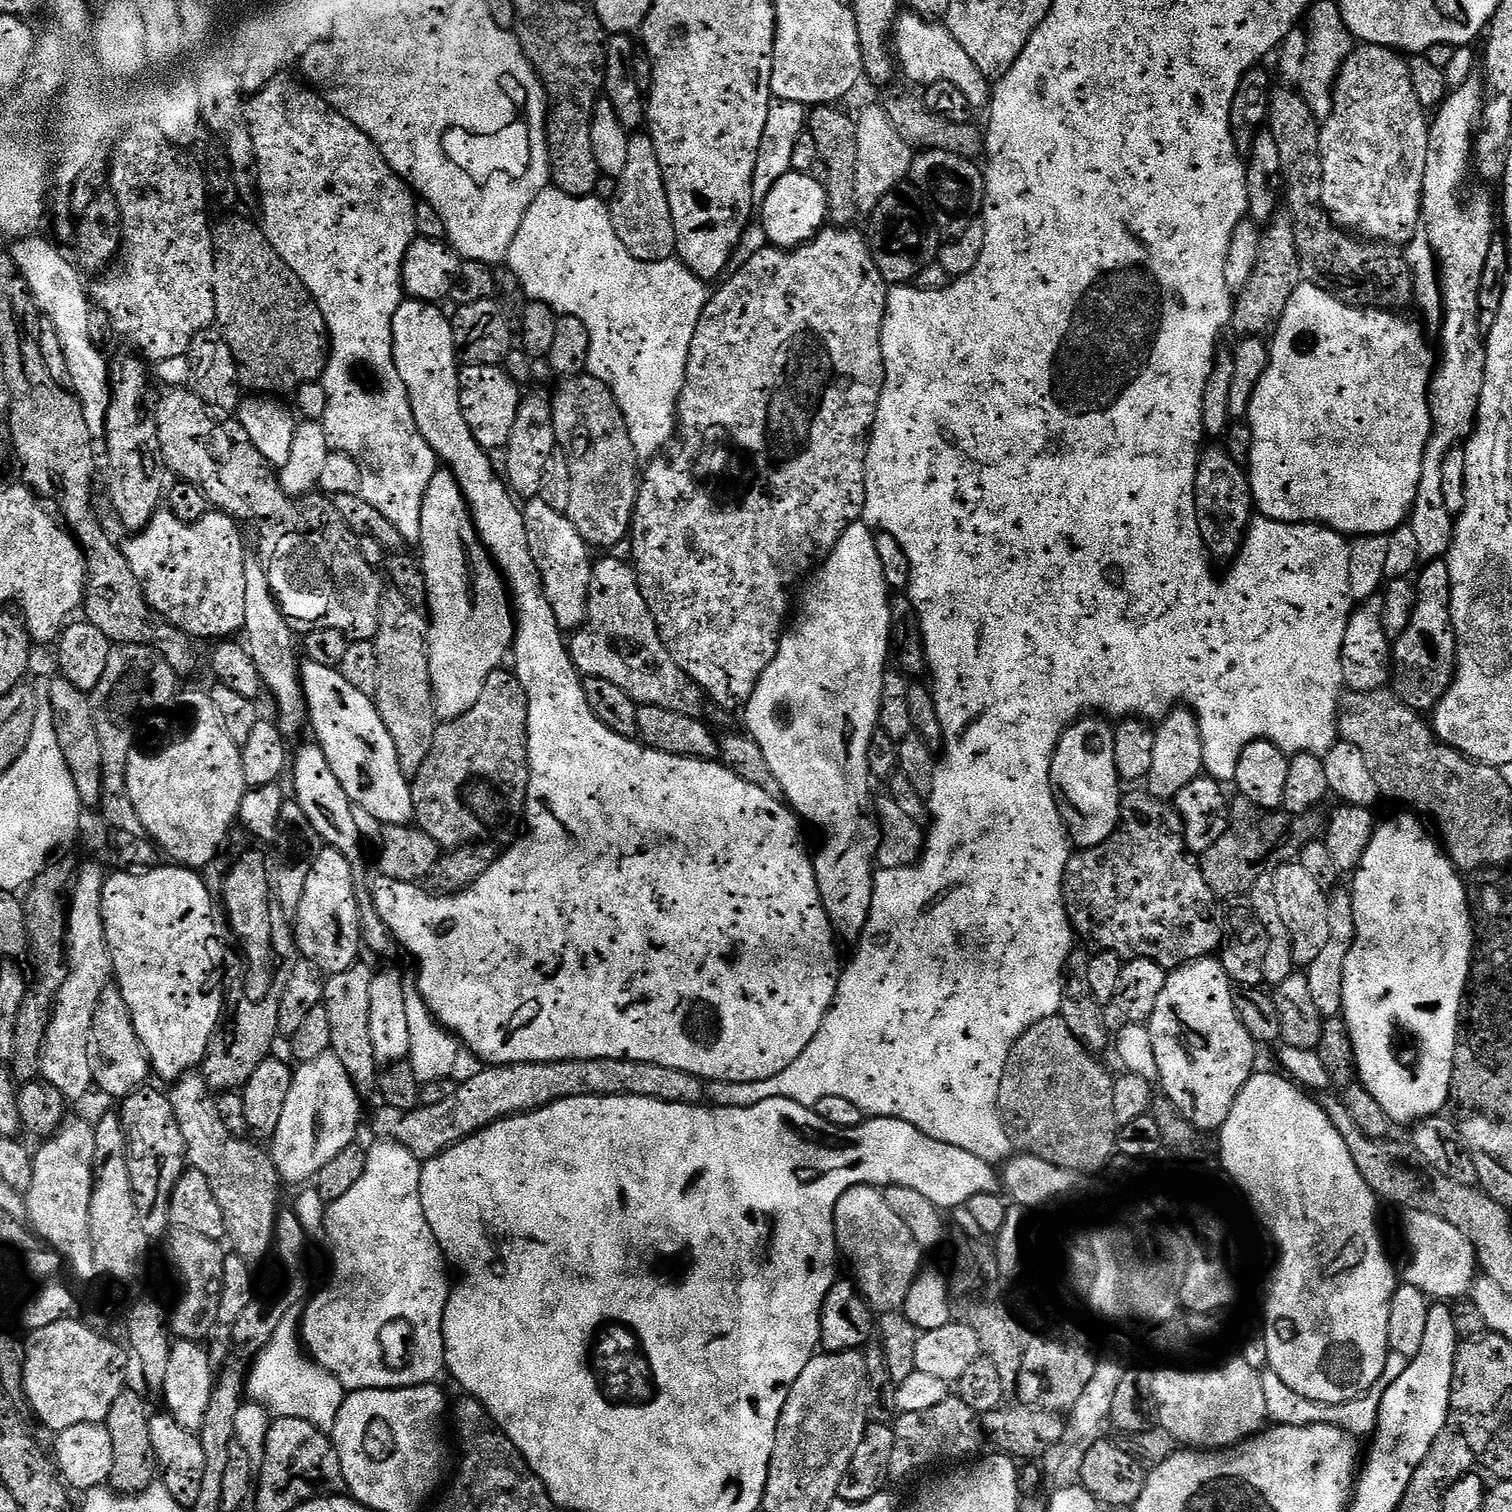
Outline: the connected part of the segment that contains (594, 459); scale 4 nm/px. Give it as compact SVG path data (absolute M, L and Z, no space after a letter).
M574 376L564 378L559 381L556 392L551 393L552 397L552 421L554 422L554 434L556 435L556 443L559 451L566 454L568 465L570 466L570 506L567 515L570 522L574 522L574 530L578 530L578 534L582 534L582 538L593 549L608 548L604 550L612 550L615 544L620 544L629 539L630 529L632 526L632 515L636 512L636 494L638 491L638 468L636 472L636 464L638 465L638 457L634 450L634 442L630 442L630 430L626 430L626 418L622 418L622 410L618 406L618 402L614 398L611 388L608 388L598 378L589 376Z

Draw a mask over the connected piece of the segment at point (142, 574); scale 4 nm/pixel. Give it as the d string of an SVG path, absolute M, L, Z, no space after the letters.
M167 510L154 514L154 518L138 534L123 541L124 556L134 570L134 578L144 591L144 599L162 618L166 618L178 630L200 640L219 641L232 638L244 627L246 618L246 566L244 553L246 545L240 537L241 525L225 512L209 510L198 522L187 524Z

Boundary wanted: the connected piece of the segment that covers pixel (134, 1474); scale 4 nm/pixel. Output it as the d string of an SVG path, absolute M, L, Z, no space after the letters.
M132 1390L118 1394L114 1406L110 1406L106 1423L110 1438L114 1442L114 1470L110 1474L108 1484L111 1491L121 1496L136 1496L157 1483L158 1469L154 1446L150 1442L149 1419L147 1402Z

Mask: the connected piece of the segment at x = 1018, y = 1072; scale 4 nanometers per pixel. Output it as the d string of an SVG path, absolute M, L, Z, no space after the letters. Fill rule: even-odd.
M1058 1014L1050 1018L1042 1018L1042 1022L1030 1026L1030 1030L1026 1030L1026 1034L1022 1034L1022 1038L1016 1040L1015 1046L1012 1047L1006 1058L1006 1070L1002 1070L1002 1082L998 1090L998 1106L1006 1134L1021 1153L1037 1156L1054 1166L1067 1168L1069 1172L1077 1174L1096 1174L1092 1172L1098 1171L1099 1168L1101 1170L1107 1169L1109 1160L1117 1155L1116 1133L1118 1125L1114 1118L1114 1086L1116 1081L1113 1073L1108 1073L1096 1060L1099 1059L1093 1053L1088 1052L1086 1046L1082 1046L1082 1042L1078 1042L1078 1038L1074 1038L1074 1034L1070 1034L1070 1026L1066 1026L1066 1022Z

